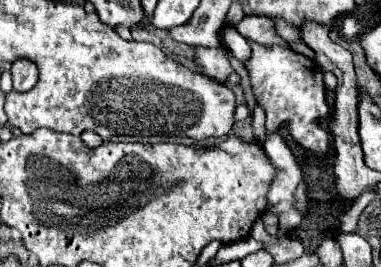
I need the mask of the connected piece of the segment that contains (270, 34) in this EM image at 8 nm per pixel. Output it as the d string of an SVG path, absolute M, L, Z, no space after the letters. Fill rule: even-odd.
M246 16L238 26L238 32L248 38L248 40L254 40L258 44L266 44L266 46L274 46L274 44L280 44L280 46L288 46L288 42L284 38L278 36L272 20L268 18L260 18L260 16Z

